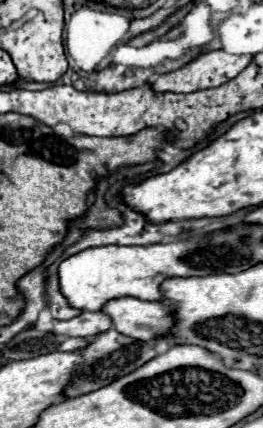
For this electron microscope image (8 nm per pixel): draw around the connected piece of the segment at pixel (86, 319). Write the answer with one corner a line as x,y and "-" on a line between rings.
82,311
74,319
56,321
52,333
68,335
68,337
92,337
92,335
100,335
110,329
112,329
112,319
108,319
108,315
104,315
102,311
98,313

